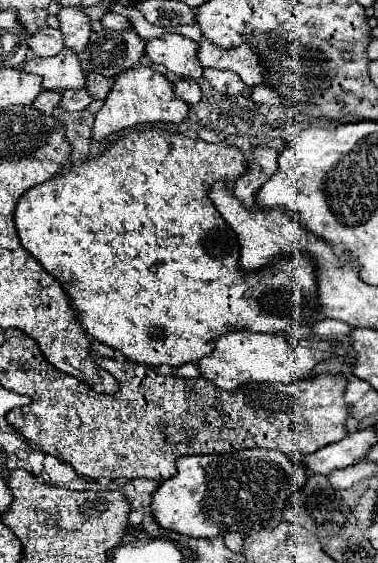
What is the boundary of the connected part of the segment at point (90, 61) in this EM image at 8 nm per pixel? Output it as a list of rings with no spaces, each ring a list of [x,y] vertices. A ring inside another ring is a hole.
[[[103,29],[101,33],[93,33],[89,37],[89,43],[83,49],[83,53],[79,53],[79,59],[81,59],[81,65],[83,65],[85,73],[97,71],[105,77],[113,77],[113,75],[119,75],[121,71],[127,71],[127,69],[135,67],[143,53],[145,53],[145,41],[135,31]]]

